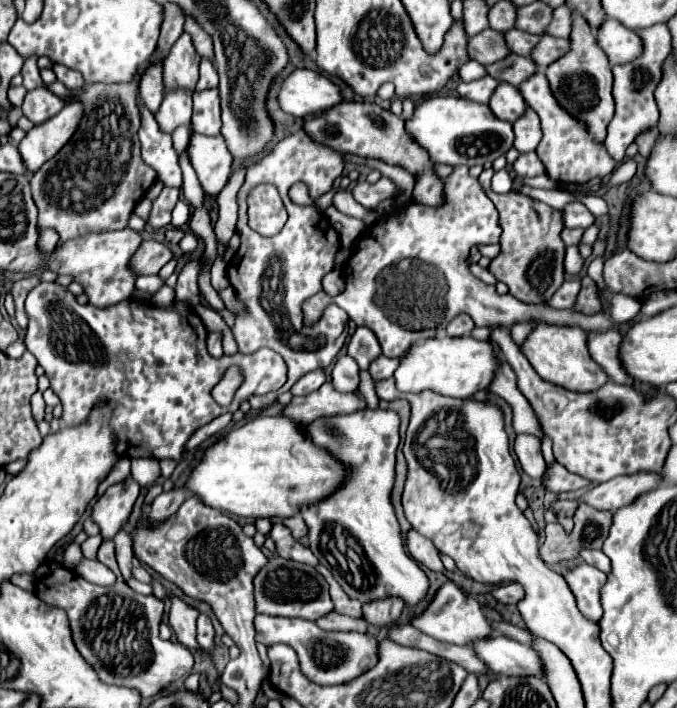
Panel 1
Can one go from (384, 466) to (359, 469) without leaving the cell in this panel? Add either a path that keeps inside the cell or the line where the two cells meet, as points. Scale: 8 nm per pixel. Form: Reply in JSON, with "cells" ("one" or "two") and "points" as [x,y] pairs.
{"cells":"one","points":[[385,467]]}

